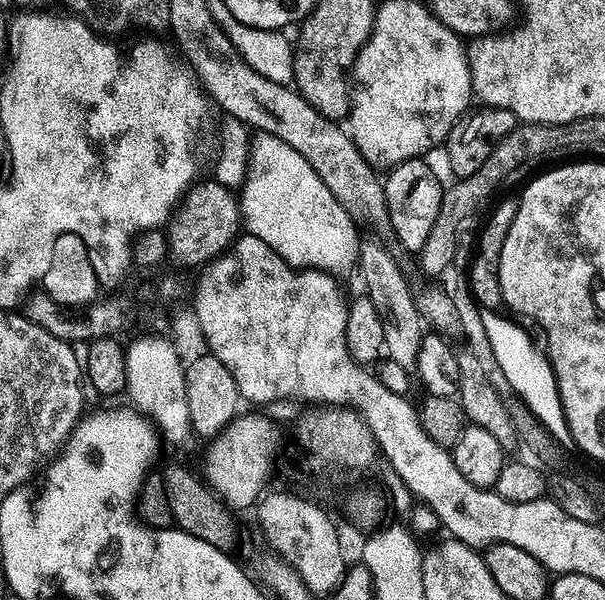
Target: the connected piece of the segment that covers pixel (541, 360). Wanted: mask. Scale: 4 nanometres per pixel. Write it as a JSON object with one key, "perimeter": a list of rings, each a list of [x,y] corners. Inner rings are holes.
{"perimeter":[[[483,309],[480,321],[484,321],[484,329],[488,333],[488,350],[496,357],[496,365],[504,373],[508,385],[532,409],[532,413],[542,426],[555,440],[557,446],[563,451],[575,450],[574,438],[568,429],[568,421],[564,417],[564,405],[560,401],[560,389],[556,385],[556,377],[549,359],[546,358],[543,348],[538,347],[530,340],[530,335],[518,323],[505,319],[505,314]]]}

